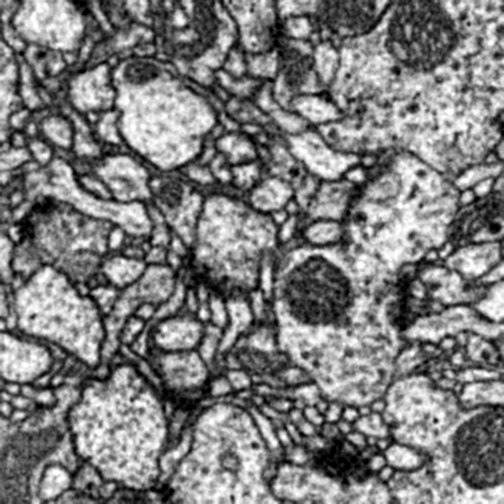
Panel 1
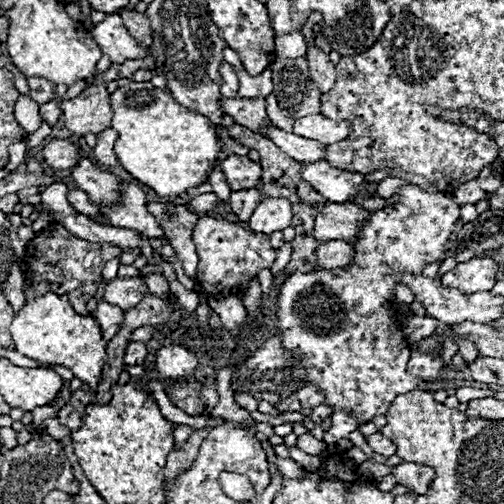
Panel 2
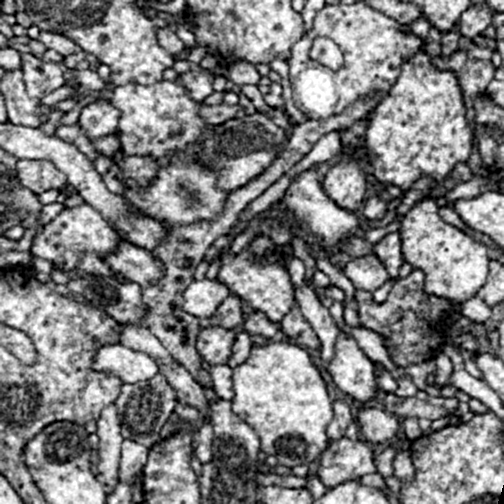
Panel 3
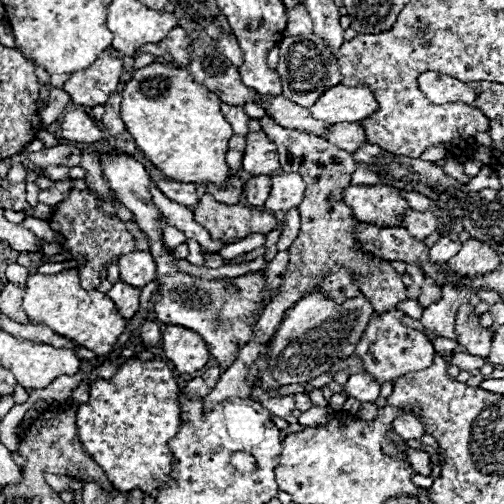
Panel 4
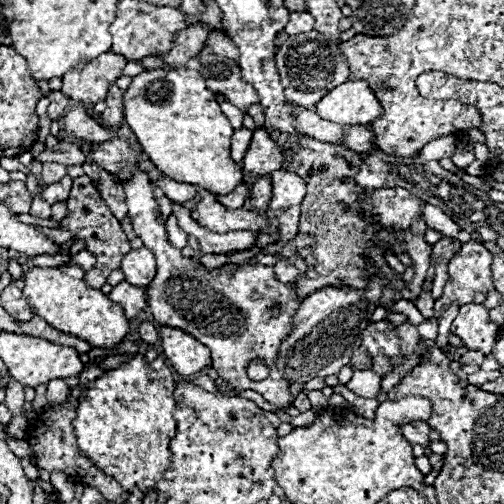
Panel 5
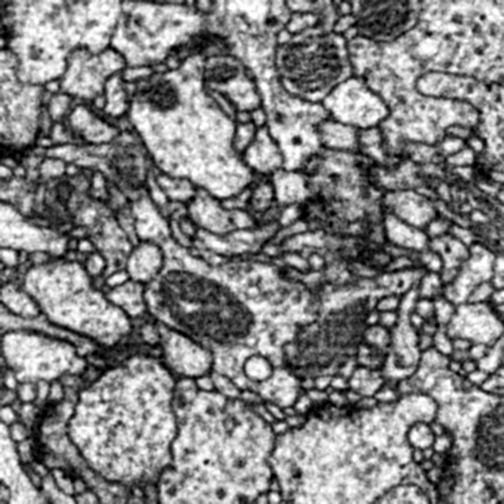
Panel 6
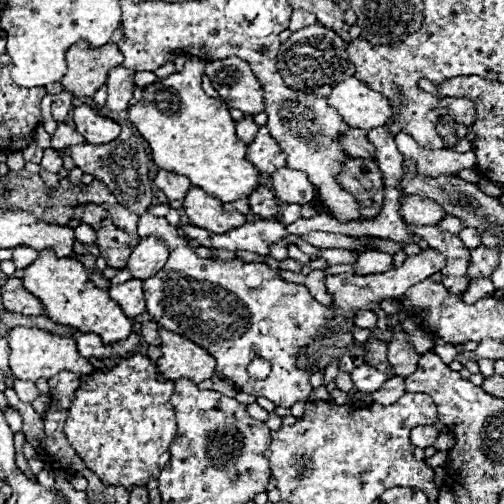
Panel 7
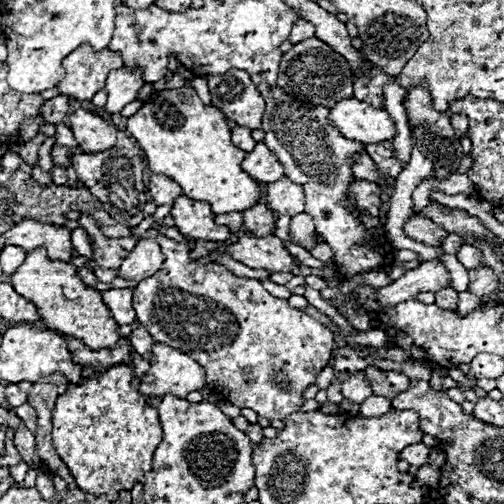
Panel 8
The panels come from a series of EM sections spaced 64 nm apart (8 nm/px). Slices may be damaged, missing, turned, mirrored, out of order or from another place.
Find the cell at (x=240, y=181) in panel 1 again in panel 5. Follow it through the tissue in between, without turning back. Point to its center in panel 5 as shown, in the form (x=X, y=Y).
(x=260, y=195)

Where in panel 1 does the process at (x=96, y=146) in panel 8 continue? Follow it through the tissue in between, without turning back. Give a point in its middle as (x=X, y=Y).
(x=56, y=129)

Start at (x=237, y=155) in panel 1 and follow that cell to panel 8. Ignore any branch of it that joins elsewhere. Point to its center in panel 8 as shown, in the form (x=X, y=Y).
(x=260, y=164)

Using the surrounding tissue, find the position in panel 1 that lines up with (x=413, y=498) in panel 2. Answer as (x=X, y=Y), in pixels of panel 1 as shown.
(x=408, y=480)

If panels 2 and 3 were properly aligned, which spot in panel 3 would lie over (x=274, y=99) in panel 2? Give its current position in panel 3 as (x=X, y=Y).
(x=165, y=407)

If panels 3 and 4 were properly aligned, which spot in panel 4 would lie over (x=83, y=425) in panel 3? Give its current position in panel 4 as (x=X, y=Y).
(x=355, y=33)

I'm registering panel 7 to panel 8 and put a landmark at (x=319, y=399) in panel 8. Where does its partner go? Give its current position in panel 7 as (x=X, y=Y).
(x=331, y=384)

